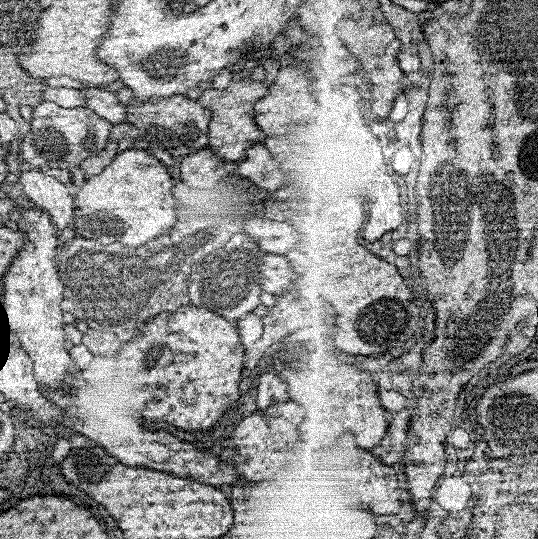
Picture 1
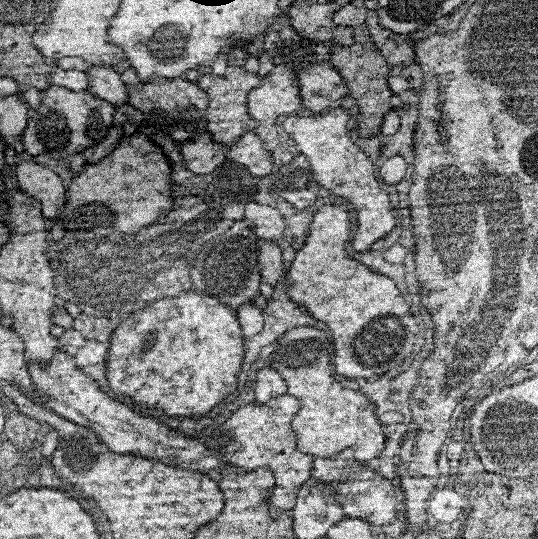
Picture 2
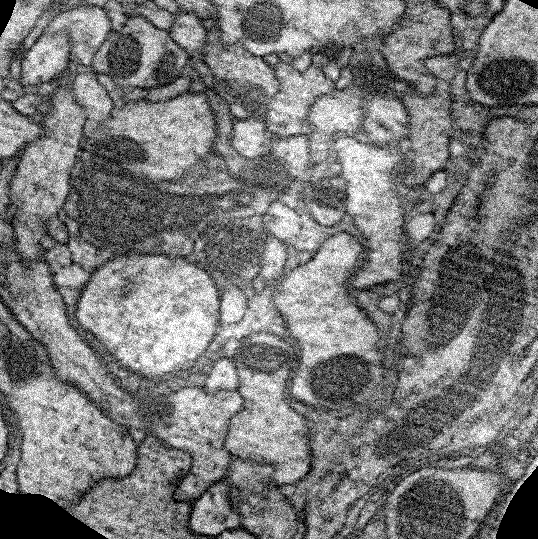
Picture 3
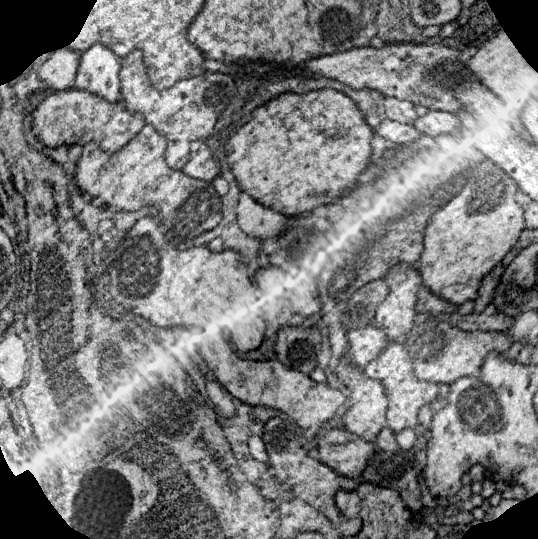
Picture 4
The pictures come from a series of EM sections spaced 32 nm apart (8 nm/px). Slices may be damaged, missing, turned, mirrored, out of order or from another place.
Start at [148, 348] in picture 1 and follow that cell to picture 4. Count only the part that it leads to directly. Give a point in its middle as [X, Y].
[298, 150]

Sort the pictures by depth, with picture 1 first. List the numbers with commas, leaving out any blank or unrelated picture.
1, 2, 3, 4

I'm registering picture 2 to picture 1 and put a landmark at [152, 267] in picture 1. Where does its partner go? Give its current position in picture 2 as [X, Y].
[152, 253]

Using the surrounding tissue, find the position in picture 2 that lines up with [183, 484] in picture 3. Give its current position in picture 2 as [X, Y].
[273, 501]

